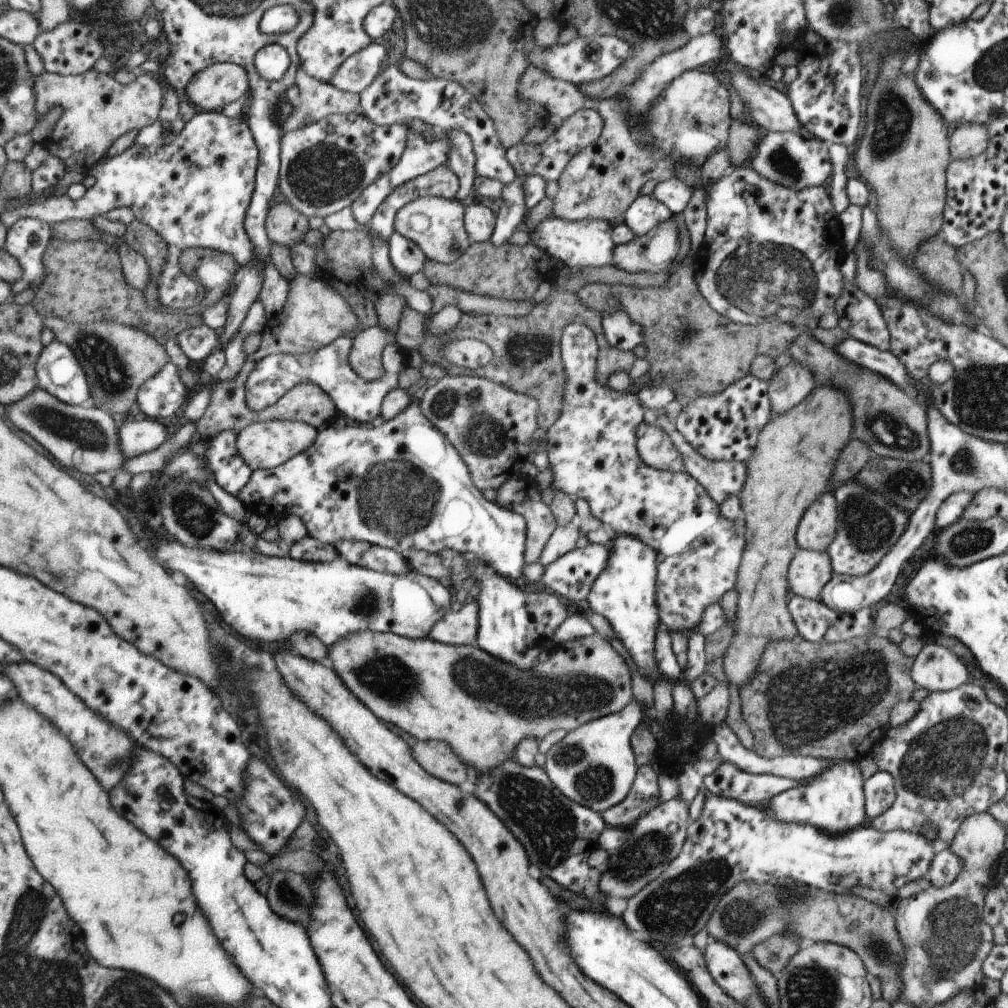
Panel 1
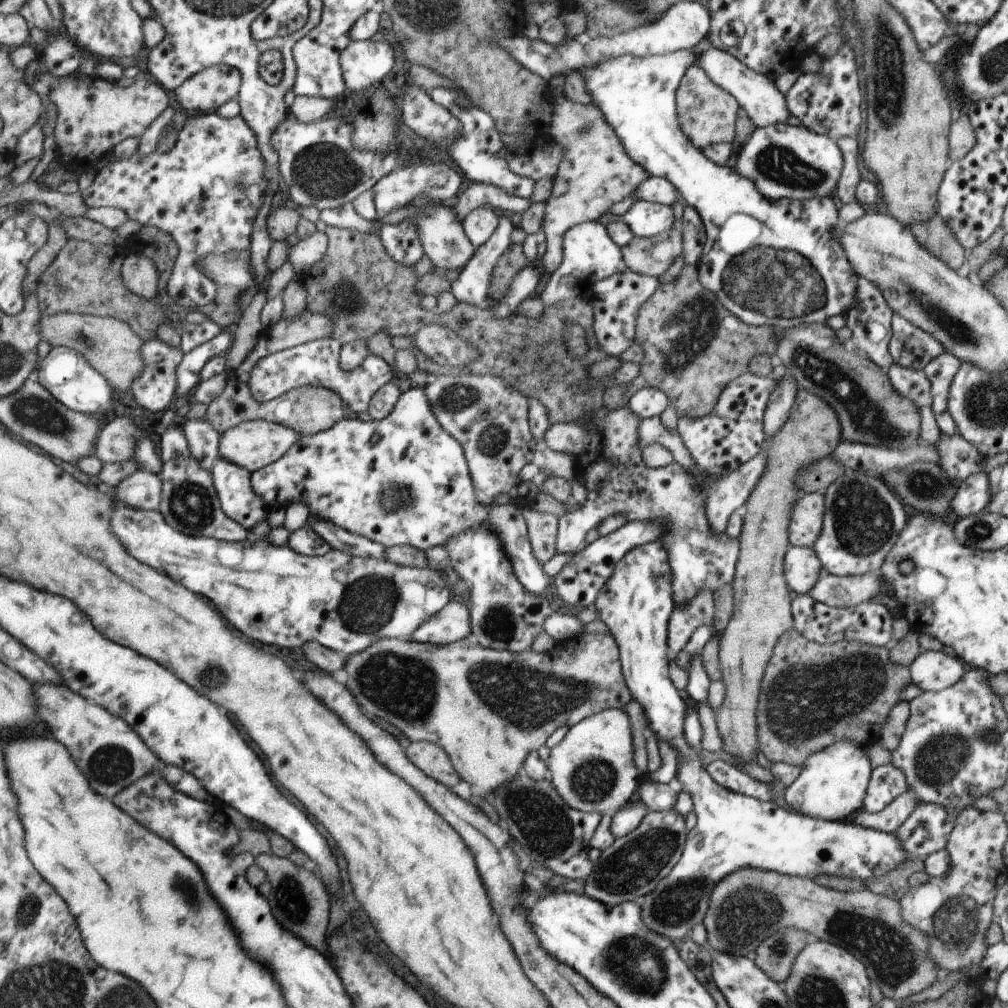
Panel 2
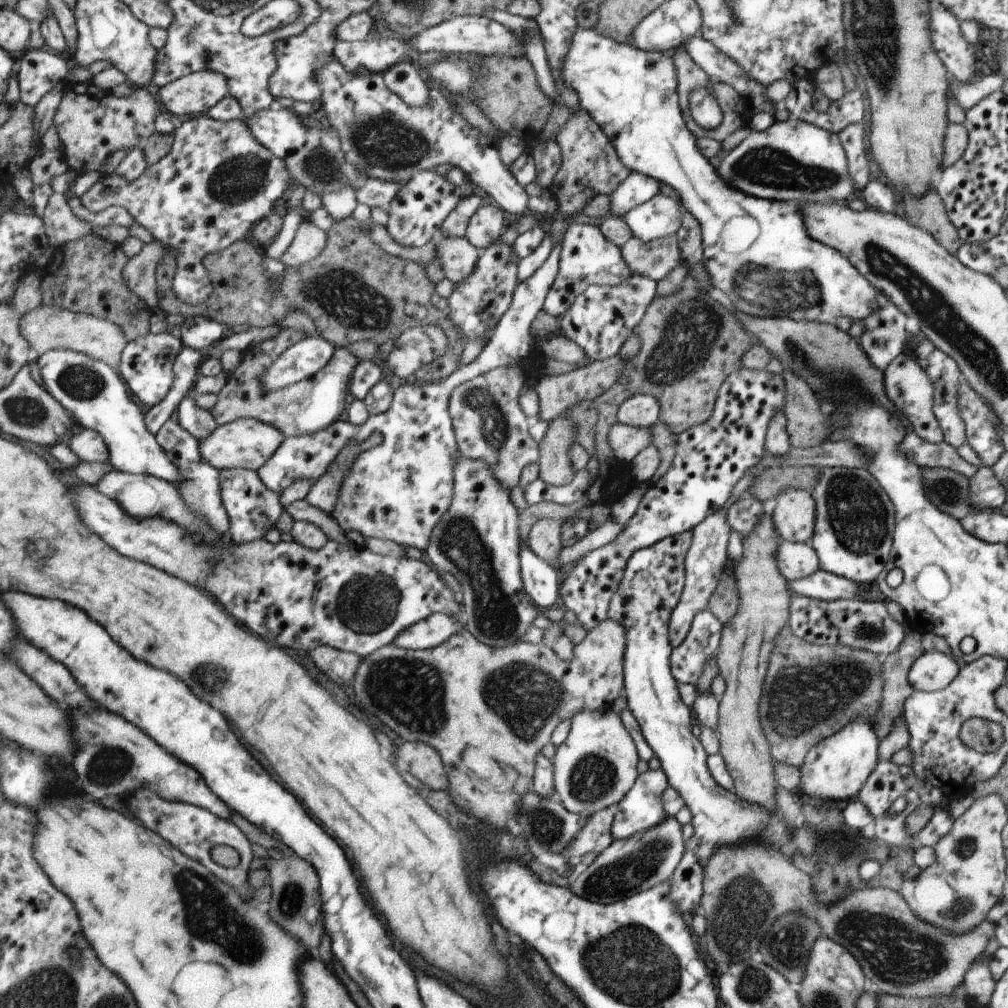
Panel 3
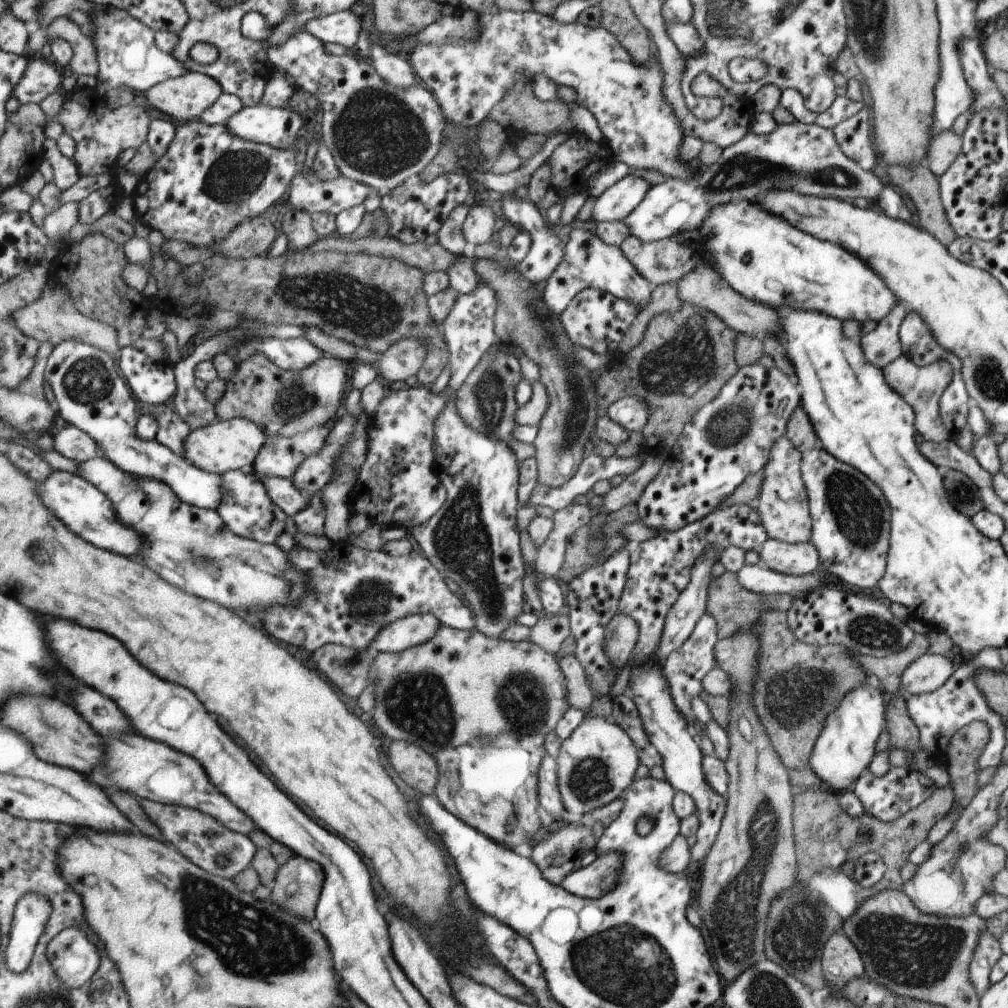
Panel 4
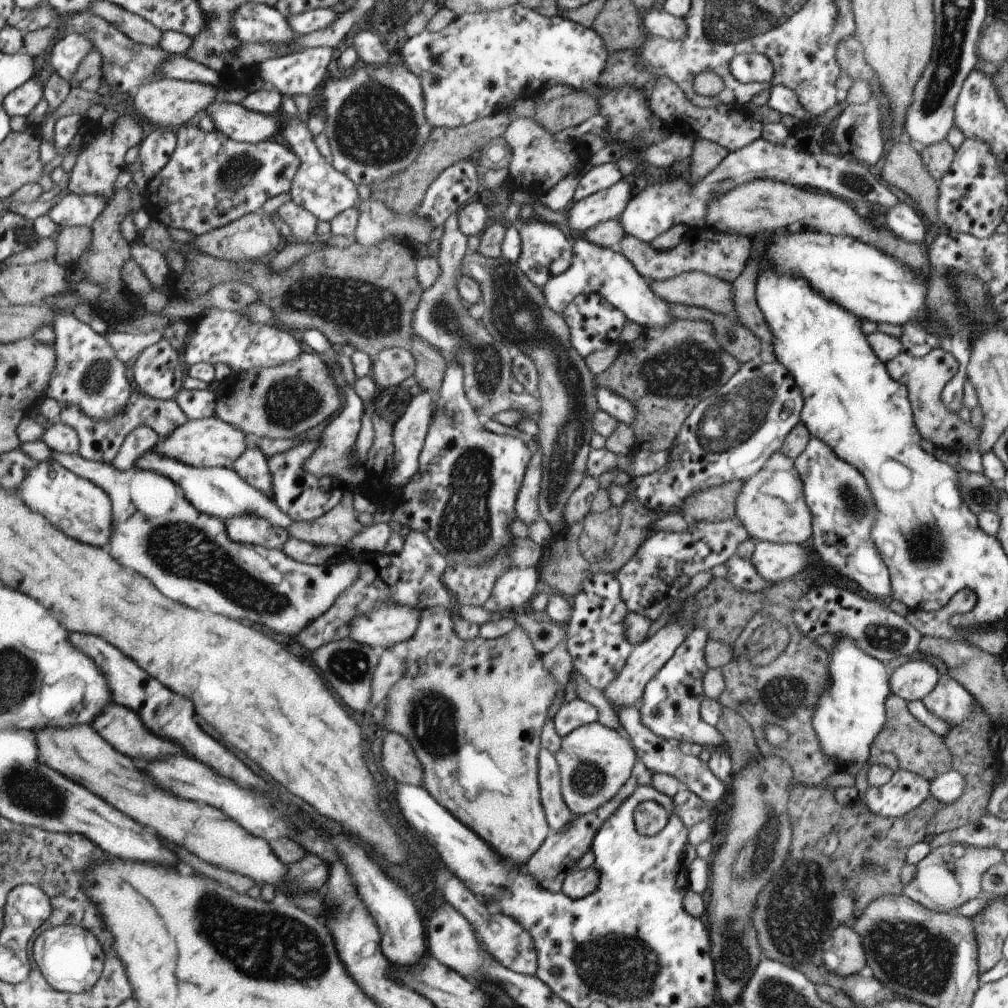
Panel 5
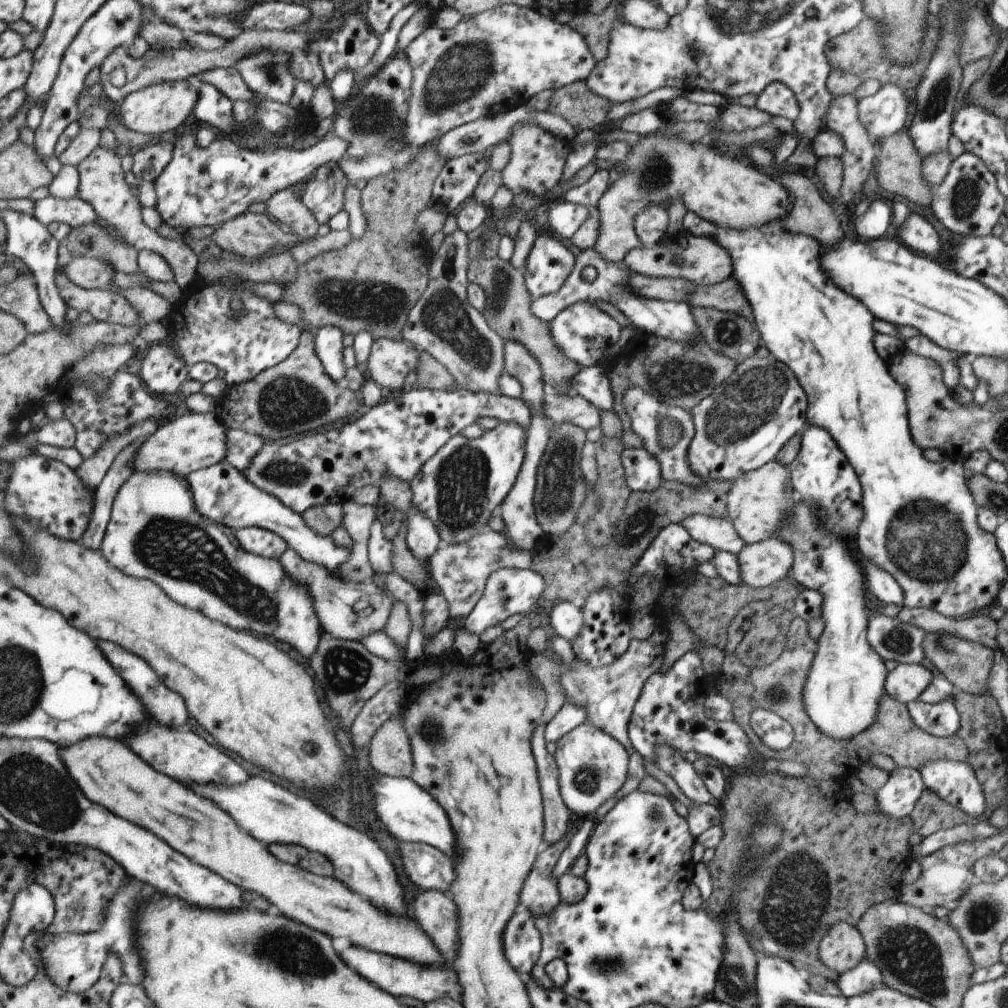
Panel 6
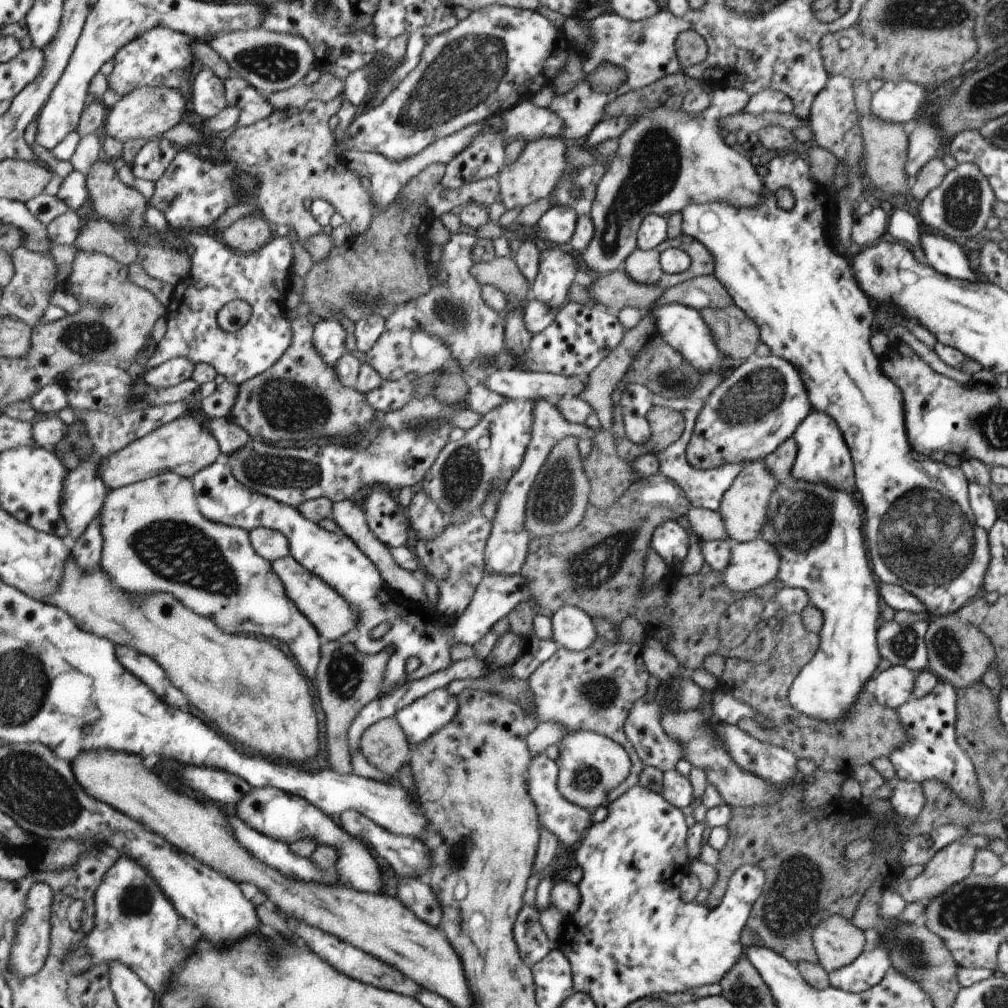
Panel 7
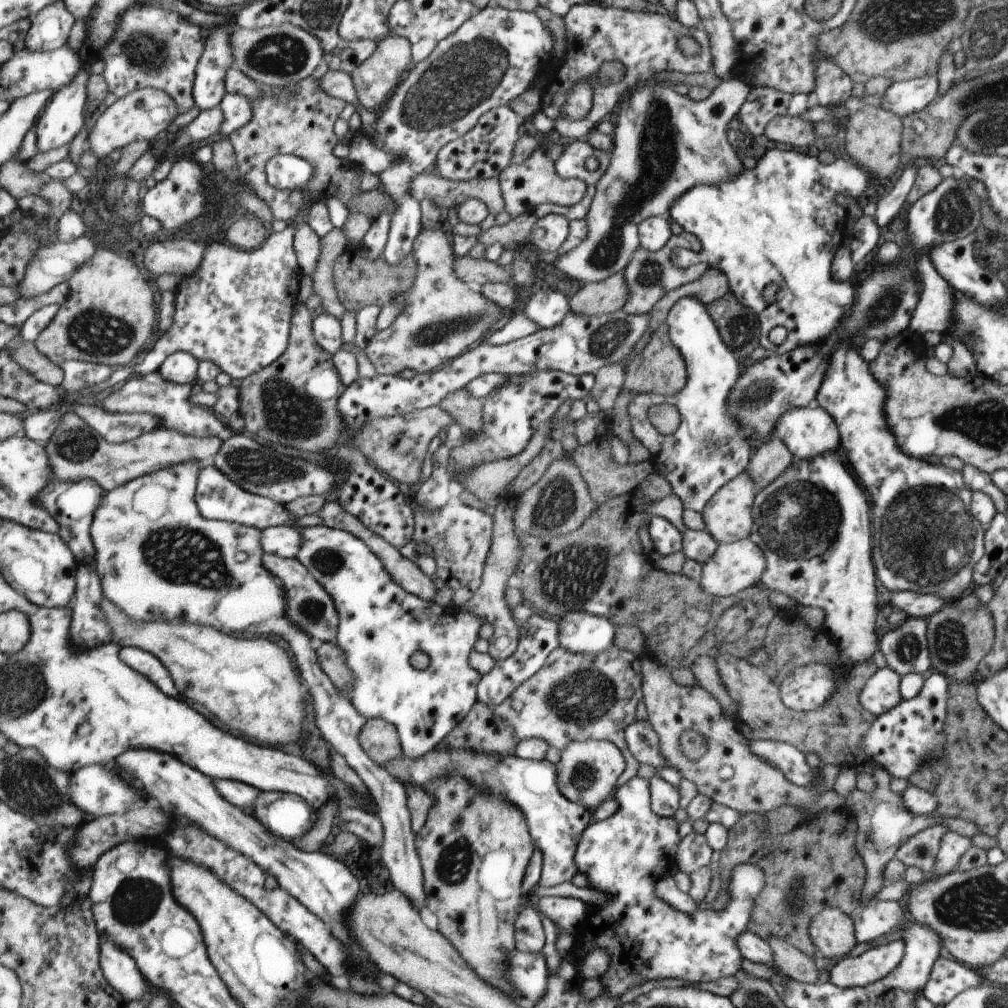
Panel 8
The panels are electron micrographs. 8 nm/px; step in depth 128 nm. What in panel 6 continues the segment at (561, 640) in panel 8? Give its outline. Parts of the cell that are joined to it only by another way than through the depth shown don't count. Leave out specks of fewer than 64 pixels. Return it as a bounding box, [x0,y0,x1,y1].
[544,601,583,642]

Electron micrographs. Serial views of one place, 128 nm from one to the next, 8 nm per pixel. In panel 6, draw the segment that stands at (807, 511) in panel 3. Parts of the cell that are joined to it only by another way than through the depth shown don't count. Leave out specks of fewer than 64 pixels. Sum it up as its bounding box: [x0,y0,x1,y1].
[727,459,797,544]

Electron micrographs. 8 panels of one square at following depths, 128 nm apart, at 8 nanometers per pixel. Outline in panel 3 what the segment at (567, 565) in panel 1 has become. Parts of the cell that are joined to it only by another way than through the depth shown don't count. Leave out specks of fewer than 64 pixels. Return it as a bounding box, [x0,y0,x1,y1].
[559,369,786,632]

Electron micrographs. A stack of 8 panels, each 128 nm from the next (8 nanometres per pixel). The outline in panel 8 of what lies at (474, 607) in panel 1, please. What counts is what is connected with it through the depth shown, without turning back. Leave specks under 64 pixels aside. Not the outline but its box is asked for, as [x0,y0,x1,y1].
[264,553,341,643]

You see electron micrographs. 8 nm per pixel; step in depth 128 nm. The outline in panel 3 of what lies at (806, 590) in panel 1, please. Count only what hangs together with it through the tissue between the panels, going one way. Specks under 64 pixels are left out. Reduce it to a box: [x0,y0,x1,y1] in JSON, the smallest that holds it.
[775,539,821,581]

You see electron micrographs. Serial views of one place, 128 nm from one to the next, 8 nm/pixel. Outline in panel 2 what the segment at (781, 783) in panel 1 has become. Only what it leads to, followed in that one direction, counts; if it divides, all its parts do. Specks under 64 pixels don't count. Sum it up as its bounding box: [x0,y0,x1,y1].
[706,761,774,801]

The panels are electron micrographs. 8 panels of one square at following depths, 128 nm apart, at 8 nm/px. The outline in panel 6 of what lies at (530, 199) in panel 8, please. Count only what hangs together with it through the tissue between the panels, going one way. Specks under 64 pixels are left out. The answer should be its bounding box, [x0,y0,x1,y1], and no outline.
[501,122,571,198]

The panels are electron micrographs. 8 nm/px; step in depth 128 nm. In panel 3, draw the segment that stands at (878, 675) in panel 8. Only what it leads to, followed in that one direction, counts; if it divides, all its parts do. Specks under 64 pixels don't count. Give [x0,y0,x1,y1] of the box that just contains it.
[907,650,957,691]

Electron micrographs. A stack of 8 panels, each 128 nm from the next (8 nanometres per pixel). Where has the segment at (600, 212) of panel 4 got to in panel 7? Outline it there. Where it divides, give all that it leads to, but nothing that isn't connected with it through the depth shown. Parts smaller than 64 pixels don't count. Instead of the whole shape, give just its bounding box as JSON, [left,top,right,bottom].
[538,206,576,244]

